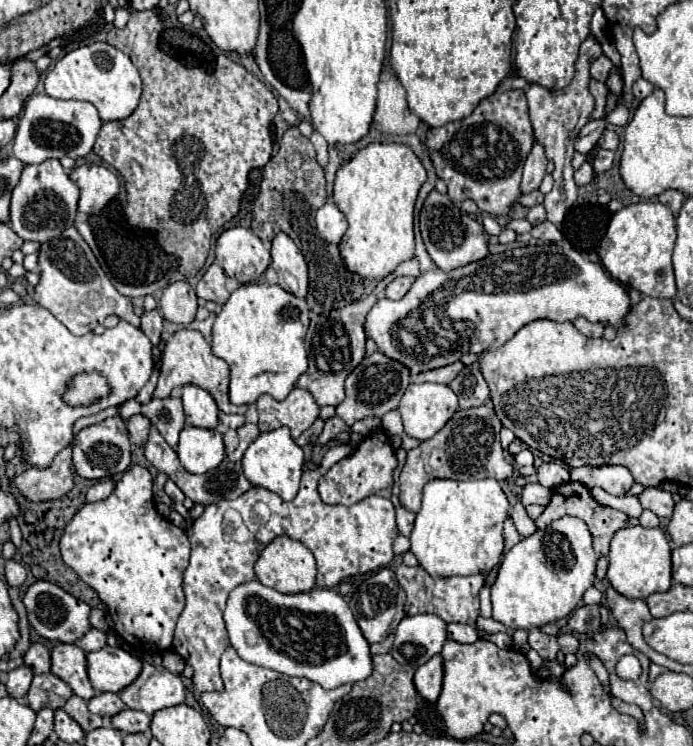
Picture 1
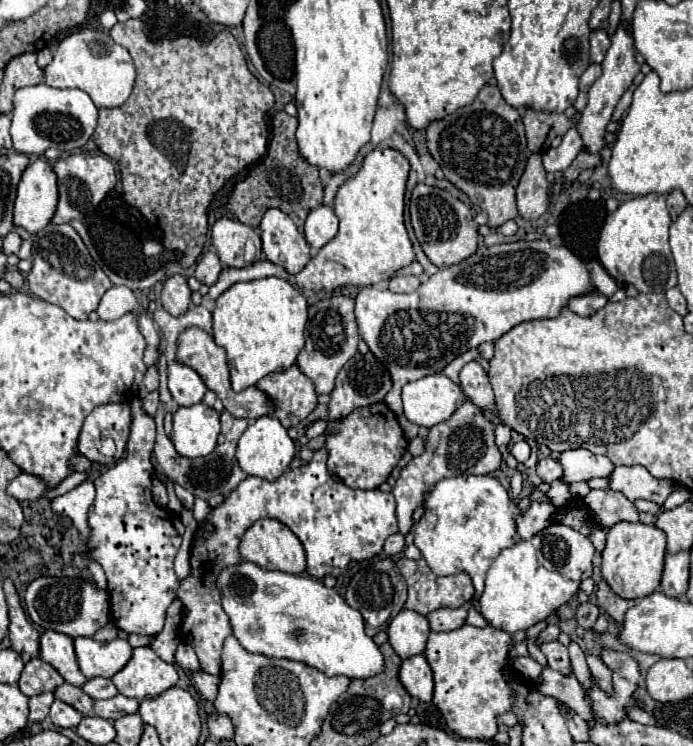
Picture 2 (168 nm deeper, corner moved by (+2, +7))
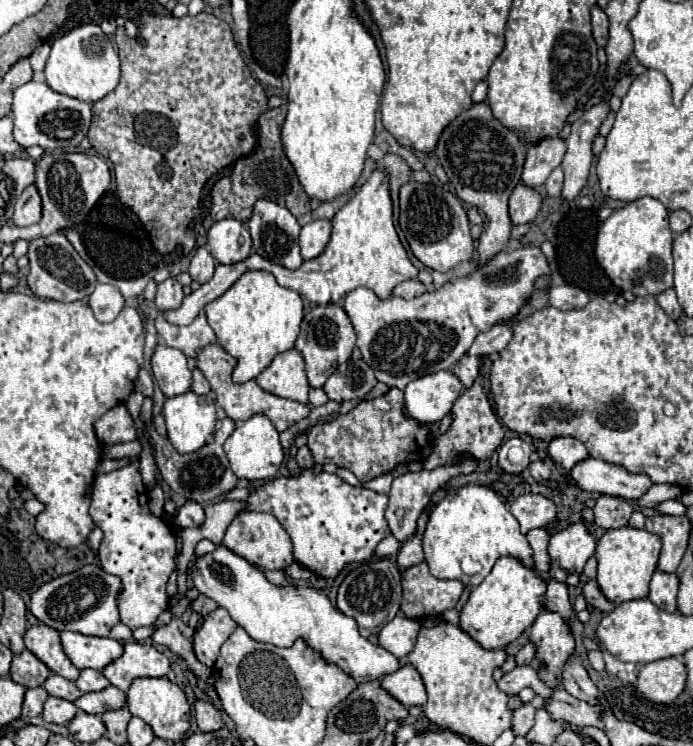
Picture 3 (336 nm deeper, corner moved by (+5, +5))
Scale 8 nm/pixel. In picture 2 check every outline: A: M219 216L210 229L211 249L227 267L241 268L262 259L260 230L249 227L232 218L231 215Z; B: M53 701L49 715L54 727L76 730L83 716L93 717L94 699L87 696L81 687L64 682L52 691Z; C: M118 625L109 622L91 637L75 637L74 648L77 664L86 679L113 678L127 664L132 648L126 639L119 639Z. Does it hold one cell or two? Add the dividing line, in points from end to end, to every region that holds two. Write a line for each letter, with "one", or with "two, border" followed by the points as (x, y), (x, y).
A: one
B: two, border (56, 698), (67, 702), (84, 715)
C: two, border (91, 638), (100, 641), (117, 638)

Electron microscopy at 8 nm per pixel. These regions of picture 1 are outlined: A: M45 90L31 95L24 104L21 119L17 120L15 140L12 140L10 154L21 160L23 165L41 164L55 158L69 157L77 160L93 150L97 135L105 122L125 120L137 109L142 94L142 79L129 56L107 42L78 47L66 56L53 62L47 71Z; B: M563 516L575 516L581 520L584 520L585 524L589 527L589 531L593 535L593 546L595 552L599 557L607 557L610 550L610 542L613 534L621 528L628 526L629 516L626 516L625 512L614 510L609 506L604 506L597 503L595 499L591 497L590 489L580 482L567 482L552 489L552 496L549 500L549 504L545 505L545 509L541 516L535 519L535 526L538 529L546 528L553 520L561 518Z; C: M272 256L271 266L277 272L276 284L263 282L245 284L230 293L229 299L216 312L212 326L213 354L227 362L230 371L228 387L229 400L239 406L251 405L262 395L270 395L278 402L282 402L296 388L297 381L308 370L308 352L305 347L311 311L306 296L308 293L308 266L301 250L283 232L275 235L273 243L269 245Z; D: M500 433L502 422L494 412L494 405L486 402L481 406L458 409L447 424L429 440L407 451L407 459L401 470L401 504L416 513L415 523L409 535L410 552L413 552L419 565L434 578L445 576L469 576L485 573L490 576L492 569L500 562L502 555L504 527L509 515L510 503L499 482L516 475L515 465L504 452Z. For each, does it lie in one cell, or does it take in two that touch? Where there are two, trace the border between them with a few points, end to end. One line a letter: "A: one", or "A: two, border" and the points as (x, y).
A: two, border (43, 92), (60, 99), (86, 100), (95, 108), (100, 119), (104, 122)
B: one
C: two, border (276, 284), (294, 295), (305, 299)
D: two, border (499, 481), (490, 477), (473, 479), (432, 477), (423, 486), (420, 507), (415, 512)

